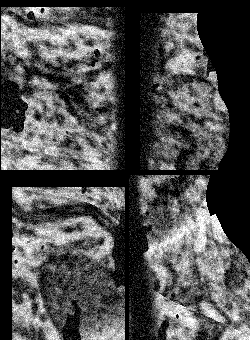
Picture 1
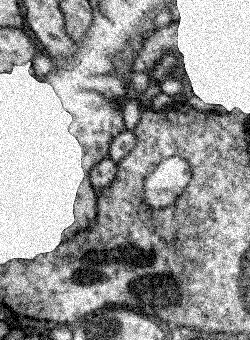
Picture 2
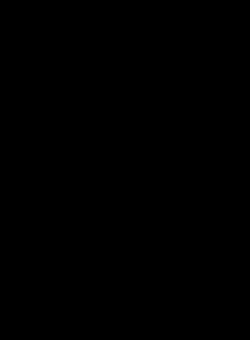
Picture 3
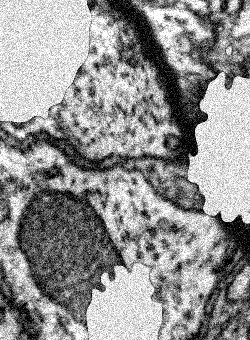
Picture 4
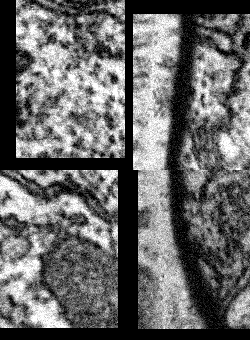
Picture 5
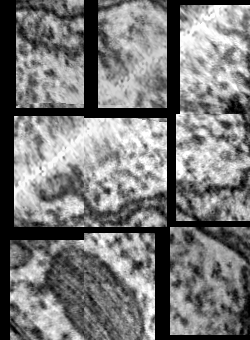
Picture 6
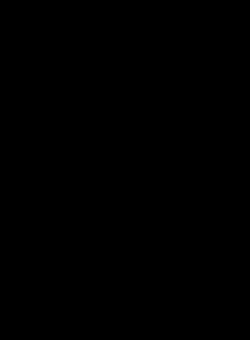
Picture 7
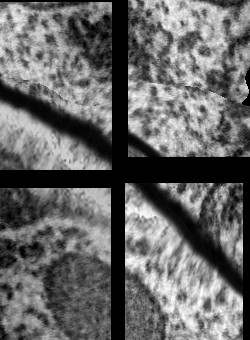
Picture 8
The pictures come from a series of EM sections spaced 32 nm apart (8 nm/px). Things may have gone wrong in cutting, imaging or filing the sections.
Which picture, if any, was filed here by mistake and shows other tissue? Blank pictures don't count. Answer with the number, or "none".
2

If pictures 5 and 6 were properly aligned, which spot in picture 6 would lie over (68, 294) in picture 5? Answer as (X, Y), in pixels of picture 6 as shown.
(72, 297)

